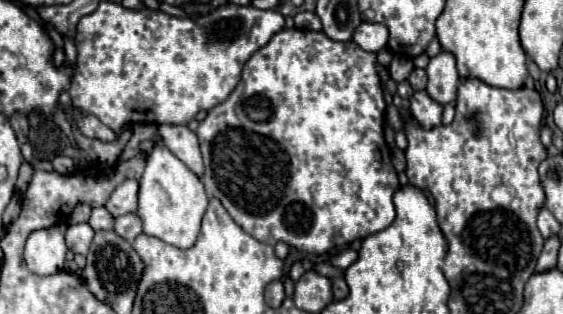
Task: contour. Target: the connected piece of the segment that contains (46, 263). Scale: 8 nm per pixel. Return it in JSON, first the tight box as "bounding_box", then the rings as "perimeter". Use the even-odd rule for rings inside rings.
{"bounding_box":[24,224,68,276],"perimeter":[[[56,224],[44,230],[36,230],[28,236],[24,248],[24,262],[30,272],[38,276],[48,276],[62,270],[68,250],[64,242],[66,230],[68,224]]]}

